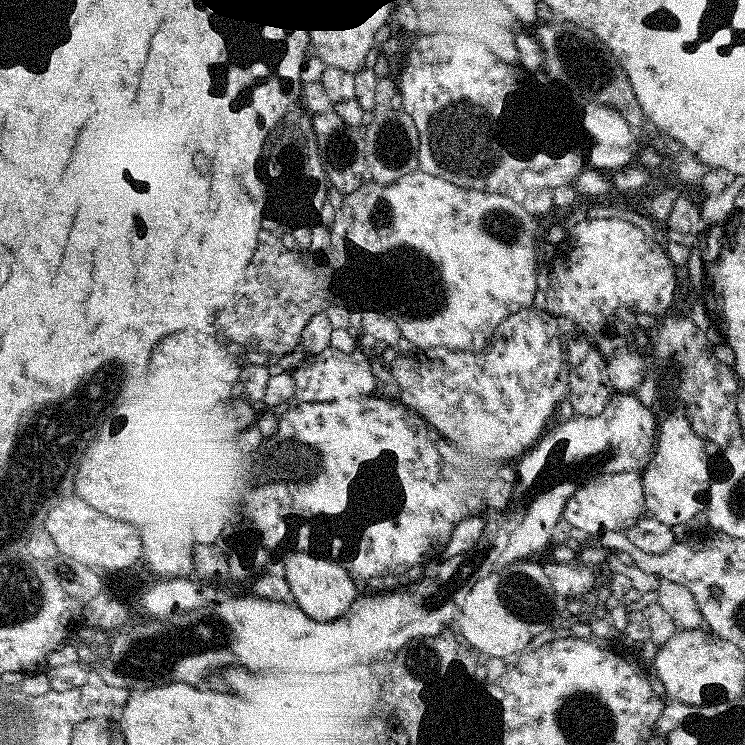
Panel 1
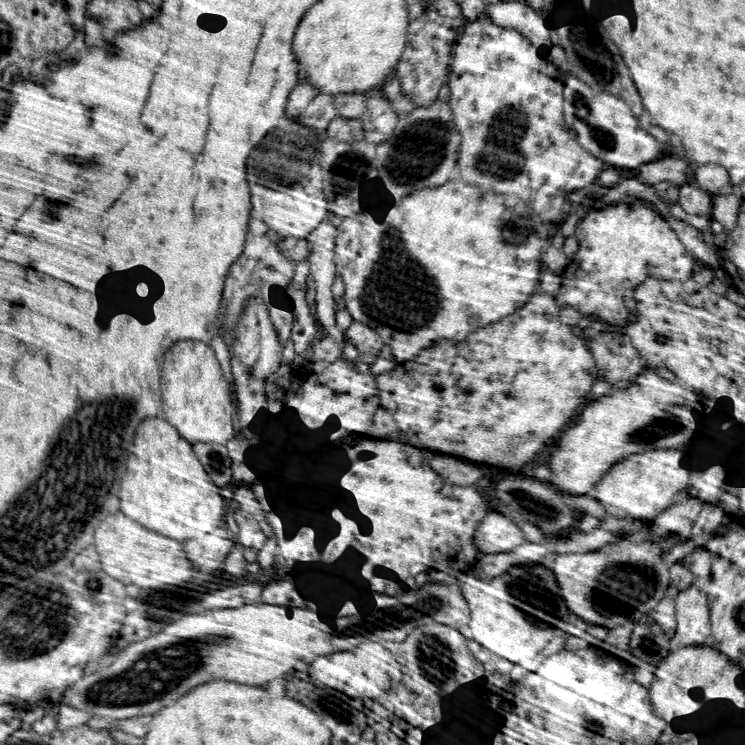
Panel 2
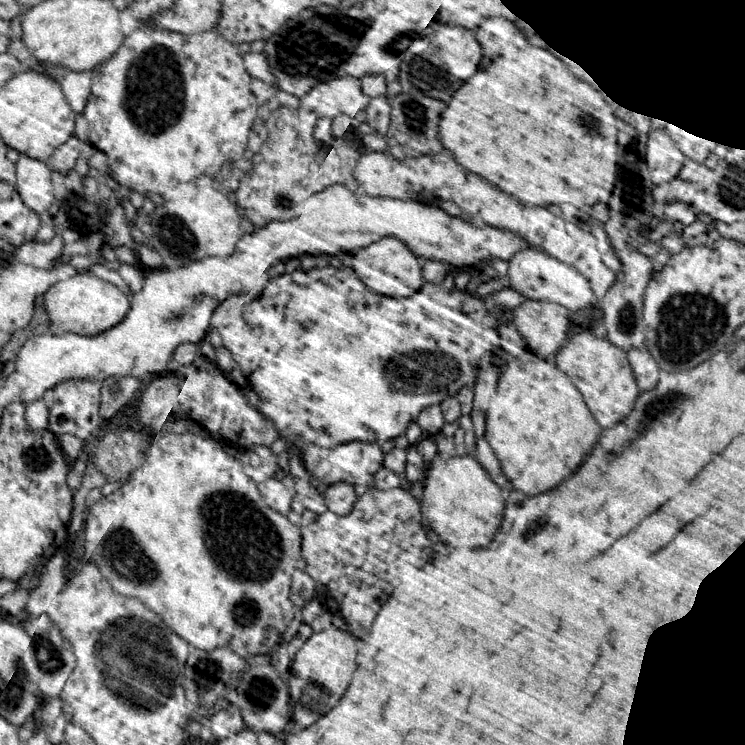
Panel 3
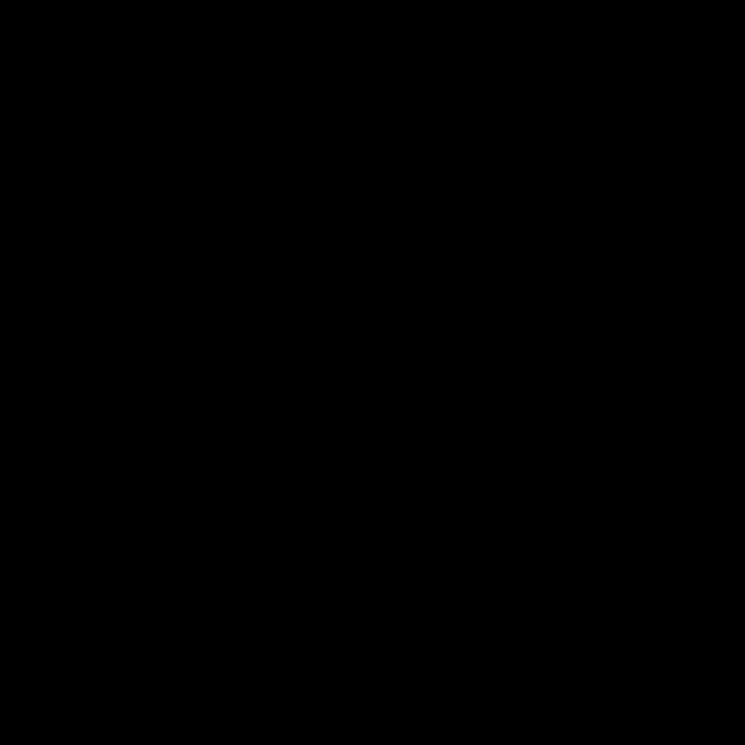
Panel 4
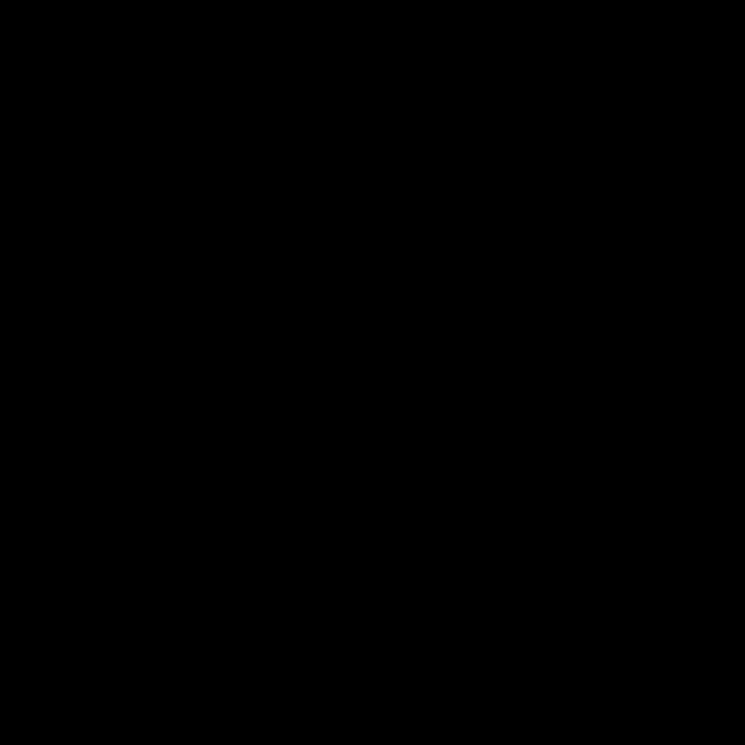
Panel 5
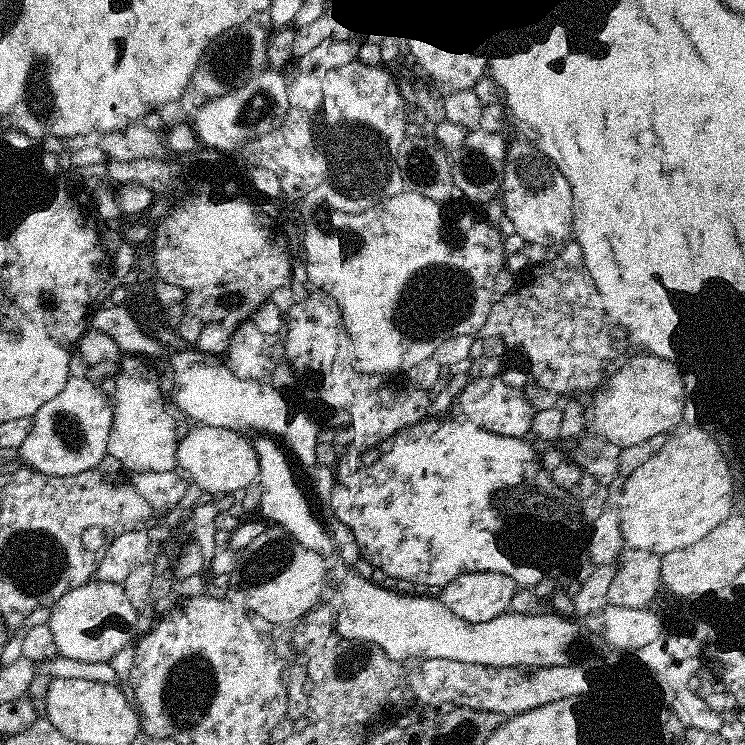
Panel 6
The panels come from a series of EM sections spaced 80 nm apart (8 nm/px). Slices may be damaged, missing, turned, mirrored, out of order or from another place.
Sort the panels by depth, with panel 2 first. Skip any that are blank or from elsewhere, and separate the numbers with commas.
2, 1, 6, 3

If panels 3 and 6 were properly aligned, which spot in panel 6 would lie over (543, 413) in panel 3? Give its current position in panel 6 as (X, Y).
(679, 509)

